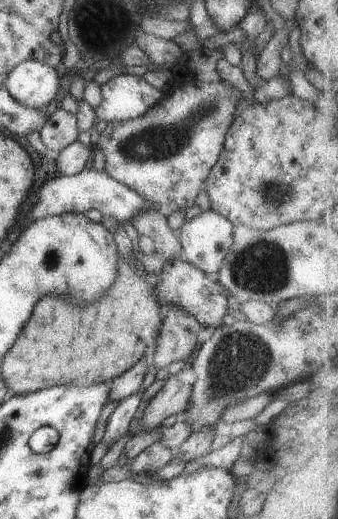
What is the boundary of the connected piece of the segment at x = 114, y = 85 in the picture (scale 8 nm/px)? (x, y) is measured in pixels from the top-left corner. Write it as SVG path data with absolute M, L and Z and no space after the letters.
M120 74L100 86L101 103L93 108L94 121L126 121L144 115L166 93L137 75Z

